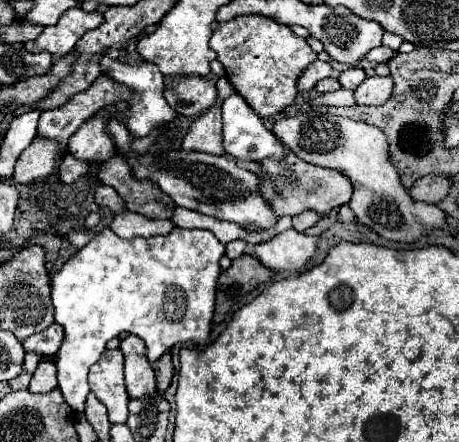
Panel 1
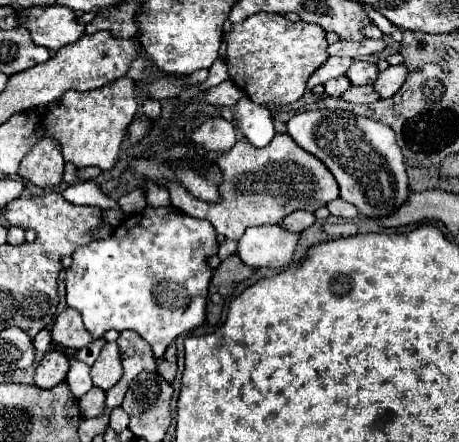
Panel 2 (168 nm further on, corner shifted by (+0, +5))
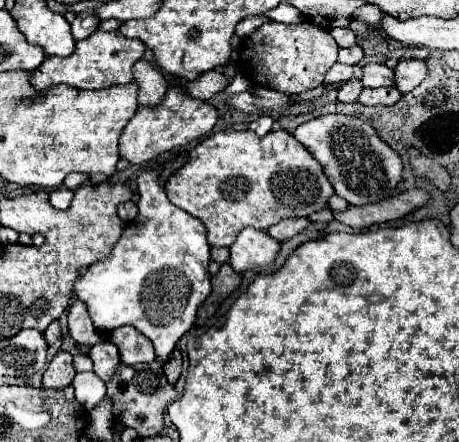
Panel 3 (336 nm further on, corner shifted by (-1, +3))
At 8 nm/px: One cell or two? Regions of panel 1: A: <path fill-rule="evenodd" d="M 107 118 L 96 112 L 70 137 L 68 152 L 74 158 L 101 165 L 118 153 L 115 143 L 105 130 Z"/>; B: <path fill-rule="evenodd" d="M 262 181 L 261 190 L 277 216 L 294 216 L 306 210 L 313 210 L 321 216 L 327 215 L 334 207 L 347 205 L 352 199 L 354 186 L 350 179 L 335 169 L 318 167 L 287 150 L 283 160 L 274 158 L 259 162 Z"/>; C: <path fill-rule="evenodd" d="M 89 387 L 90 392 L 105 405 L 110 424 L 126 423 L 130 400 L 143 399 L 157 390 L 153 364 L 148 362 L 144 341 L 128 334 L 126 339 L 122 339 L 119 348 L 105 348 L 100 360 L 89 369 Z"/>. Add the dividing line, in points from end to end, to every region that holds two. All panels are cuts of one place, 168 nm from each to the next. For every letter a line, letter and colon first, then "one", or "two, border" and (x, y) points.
A: one
B: one
C: two, border (118, 348), (123, 356), (124, 385), (130, 399)

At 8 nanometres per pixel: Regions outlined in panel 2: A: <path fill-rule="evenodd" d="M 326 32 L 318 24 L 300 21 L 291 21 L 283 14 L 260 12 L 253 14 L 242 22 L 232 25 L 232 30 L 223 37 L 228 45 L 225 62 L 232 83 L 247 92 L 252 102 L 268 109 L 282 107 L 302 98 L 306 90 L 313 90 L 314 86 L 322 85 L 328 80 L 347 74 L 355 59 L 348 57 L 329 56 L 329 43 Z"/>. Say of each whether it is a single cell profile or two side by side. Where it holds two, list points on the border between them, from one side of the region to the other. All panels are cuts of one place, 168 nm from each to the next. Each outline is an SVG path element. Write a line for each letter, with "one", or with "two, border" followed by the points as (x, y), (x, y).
A: two, border (329, 56), (309, 76), (306, 82), (307, 89)

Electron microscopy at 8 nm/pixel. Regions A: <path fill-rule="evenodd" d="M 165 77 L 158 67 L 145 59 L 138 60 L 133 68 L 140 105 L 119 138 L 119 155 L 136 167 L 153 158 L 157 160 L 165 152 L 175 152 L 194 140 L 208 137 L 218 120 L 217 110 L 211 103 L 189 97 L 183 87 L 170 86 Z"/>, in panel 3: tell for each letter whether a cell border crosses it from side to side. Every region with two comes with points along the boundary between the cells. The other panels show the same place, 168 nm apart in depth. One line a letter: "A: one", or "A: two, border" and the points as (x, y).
A: two, border (169, 85), (157, 105), (140, 105)

